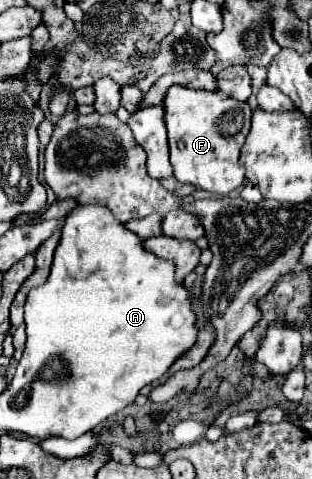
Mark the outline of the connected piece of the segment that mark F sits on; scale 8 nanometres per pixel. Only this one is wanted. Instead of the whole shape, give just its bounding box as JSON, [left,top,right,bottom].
[165,86,251,196]

